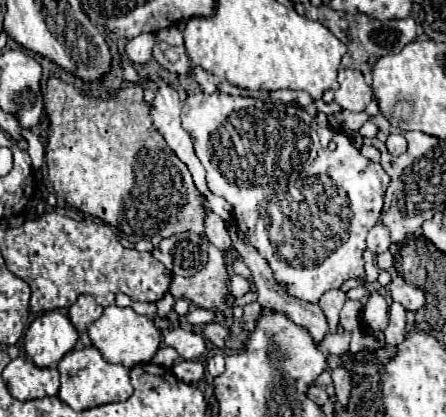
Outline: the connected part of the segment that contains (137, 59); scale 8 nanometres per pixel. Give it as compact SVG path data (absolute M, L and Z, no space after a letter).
M142 33L130 41L126 41L124 45L124 51L128 55L128 59L132 63L138 63L138 65L146 65L148 61L152 61L152 47L156 43L156 37L152 33Z

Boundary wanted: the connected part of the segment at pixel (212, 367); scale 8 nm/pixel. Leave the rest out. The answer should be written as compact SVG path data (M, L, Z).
M216 355L208 359L206 369L213 378L221 375L225 371L224 356Z

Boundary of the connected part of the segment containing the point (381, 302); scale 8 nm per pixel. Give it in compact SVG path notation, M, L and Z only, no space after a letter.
M372 291L368 295L360 323L364 329L370 329L370 331L376 331L376 329L384 331L388 327L388 303L384 295L380 295L378 291Z

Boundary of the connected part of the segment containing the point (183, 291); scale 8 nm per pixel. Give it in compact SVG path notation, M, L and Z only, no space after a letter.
M210 249L206 267L192 279L172 279L170 293L178 299L188 299L202 309L226 309L228 273L222 251Z

